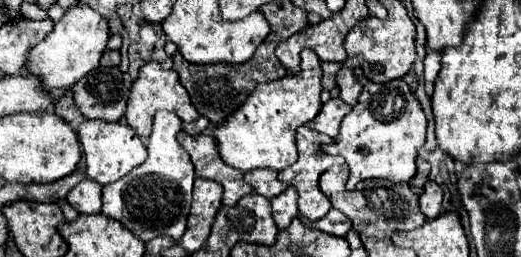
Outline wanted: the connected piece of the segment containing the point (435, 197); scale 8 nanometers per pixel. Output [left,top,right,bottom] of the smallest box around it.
[420,181,444,217]

